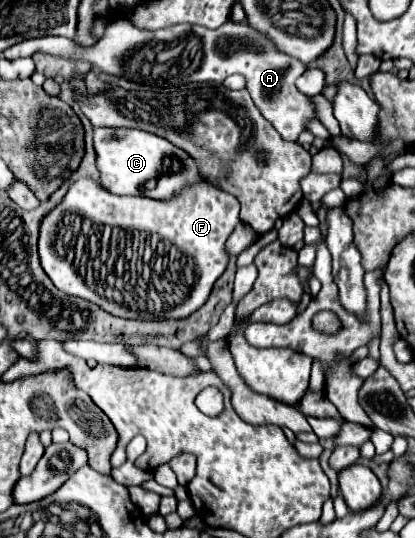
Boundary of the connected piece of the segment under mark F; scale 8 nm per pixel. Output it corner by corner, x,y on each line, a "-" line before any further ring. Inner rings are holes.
80,178
80,180
76,180
72,186
70,186
70,190
68,190
68,194
64,196
64,200
42,220
42,228
40,228
40,240
38,240
38,252
40,252
40,262
42,262
42,268
44,268
44,272
50,276
50,280
54,282
54,286
58,288
58,290
62,290
64,294
70,294
70,296
78,296
78,298
86,298
88,302
94,302
94,304
98,304
98,306
102,306
106,312
110,312
112,316
118,316
118,318
128,318
128,320
182,320
186,314
190,314
190,312
194,312
194,310
198,310
208,298
210,298
210,292
212,292
212,286
214,286
214,282
218,280
218,276
222,276
222,272
226,270
226,266
228,266
228,260
230,260
230,254
228,254
228,250
226,250
226,240
230,238
230,234
234,232
234,228
240,224
240,218
238,218
238,212
240,212
240,204
238,204
238,200
236,200
236,196
230,196
228,192
222,192
222,190
218,190
218,188
212,188
212,186
208,186
208,184
196,184
194,188
186,188
186,190
182,190
178,196
174,196
170,202
158,202
158,200
150,200
150,198
142,198
142,196
132,196
132,198
122,198
122,196
116,196
116,194
110,194
108,190
104,190
98,182
94,182
94,180
90,180
90,178
-
66,212
80,212
78,216
90,216
90,220
94,220
94,222
90,222
90,220
80,220
80,222
70,222
70,220
66,220
64,222
64,226
60,226
60,232
58,232
58,224
62,224
62,216
66,216
-
76,246
86,246
86,250
84,250
84,254
76,254
-
126,286
128,286
128,306
126,304
118,304
120,300
124,300
124,292
126,292

